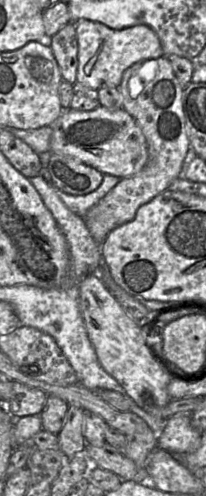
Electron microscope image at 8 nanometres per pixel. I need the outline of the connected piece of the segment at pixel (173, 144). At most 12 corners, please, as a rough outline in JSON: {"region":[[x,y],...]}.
{"region":[[168,57],[133,64],[122,108],[148,161],[83,217],[101,245],[182,176],[184,87]]}

